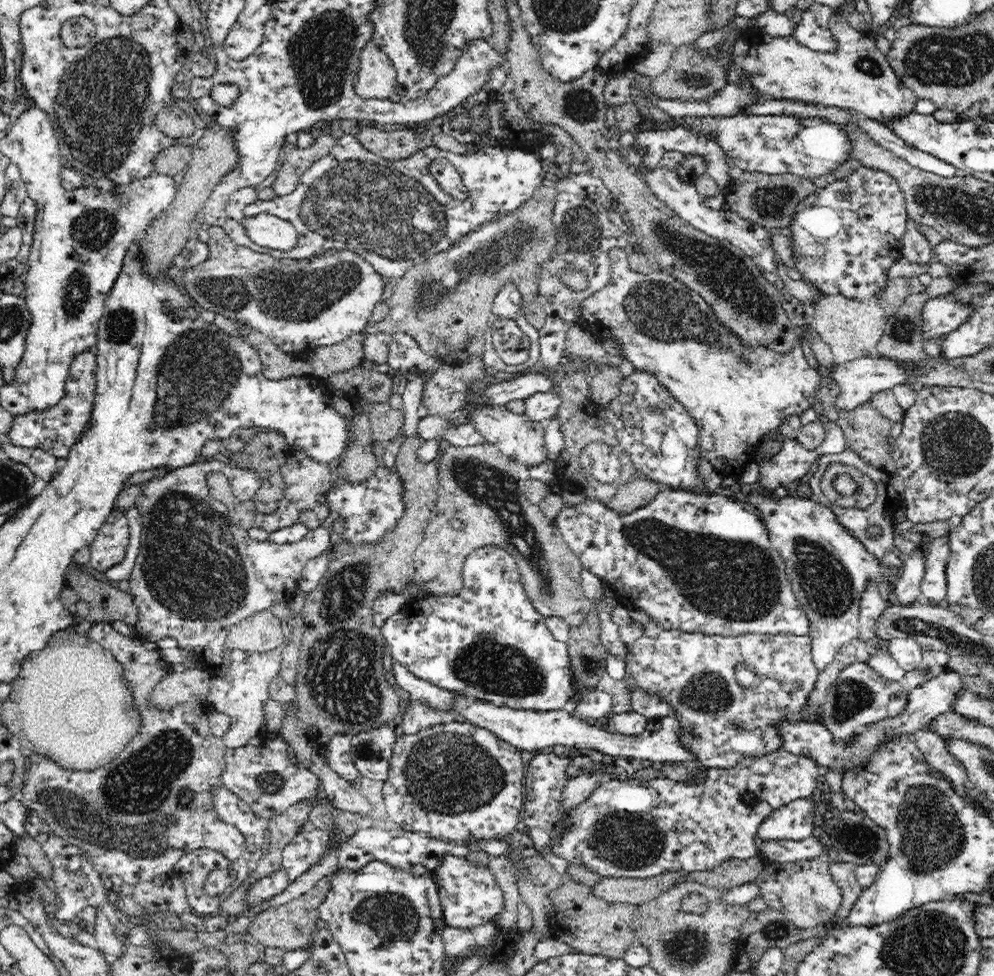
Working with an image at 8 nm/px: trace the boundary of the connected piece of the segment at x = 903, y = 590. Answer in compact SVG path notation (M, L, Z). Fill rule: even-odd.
M919 547L910 555L902 567L902 575L898 579L893 591L896 600L902 606L914 604L922 594L921 582L924 576L924 560Z

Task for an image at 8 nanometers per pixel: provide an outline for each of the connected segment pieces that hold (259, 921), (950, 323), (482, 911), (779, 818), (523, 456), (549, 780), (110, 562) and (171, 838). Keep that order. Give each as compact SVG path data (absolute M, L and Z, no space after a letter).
M329 877L321 878L312 890L278 907L260 910L246 929L252 937L265 947L276 947L284 952L306 949L311 944L312 934L319 926L318 906L326 899Z
M952 296L928 300L919 313L923 341L936 341L940 336L948 335L963 324L966 316L967 306L957 303Z
M448 855L437 868L439 879L439 900L447 924L460 928L491 922L492 916L499 917L503 909L503 892L487 867L471 865L463 857Z
M807 799L779 806L758 826L757 834L764 840L801 841L813 836L813 817Z
M506 407L484 408L474 414L472 423L486 437L488 443L492 443L504 456L528 470L540 467L549 460L544 446L544 424L532 422L524 415L513 414Z
M540 754L540 756L534 757L534 760L528 765L526 765L525 770L525 782L524 782L524 792L525 792L525 804L522 808L522 818L521 827L529 833L529 837L535 843L535 847L529 847L530 851L537 850L548 850L546 847L546 842L551 840L551 829L555 828L555 825L562 821L564 814L558 809L559 801L561 800L563 785L567 782L565 778L565 767L568 765L567 758L564 760L559 760L556 756L549 756L548 754Z
M112 511L90 544L92 559L88 564L102 573L122 564L128 554L128 539L126 515Z
M97 623L94 624L89 630L88 638L92 641L96 641L101 644L106 650L112 653L118 666L122 667L120 677L122 681L130 687L130 693L132 693L132 700L128 707L134 710L134 715L138 713L138 732L130 740L128 744L122 748L121 754L115 757L115 760L108 762L101 768L91 769L90 771L82 771L75 769L66 769L56 761L52 761L52 758L40 755L38 753L30 752L23 749L22 756L26 762L23 770L23 776L18 780L18 794L17 797L22 804L28 808L29 811L35 813L45 824L48 824L54 833L58 834L62 838L72 845L81 846L91 853L93 867L104 877L121 876L123 882L127 882L130 885L135 885L146 880L152 880L158 875L168 875L171 873L172 868L186 852L192 852L198 848L212 848L222 854L229 861L234 862L238 859L242 852L245 850L246 844L244 844L245 838L242 834L242 830L238 829L237 826L231 823L222 821L214 812L211 807L211 794L209 789L215 785L221 785L221 773L226 769L226 752L227 749L224 741L217 736L211 734L211 730L208 724L208 714L212 711L212 706L208 702L196 702L188 701L182 704L176 705L171 711L162 712L154 710L148 707L146 703L146 694L156 686L156 683L166 676L170 671L171 664L166 660L162 659L162 656L158 651L148 650L143 646L143 643L137 637L124 636L120 634L116 628L112 627L111 623Z

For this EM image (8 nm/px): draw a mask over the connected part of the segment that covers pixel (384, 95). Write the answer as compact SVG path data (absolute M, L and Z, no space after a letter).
M372 40L366 45L359 66L360 76L355 85L362 98L389 100L398 84L398 71L393 60Z

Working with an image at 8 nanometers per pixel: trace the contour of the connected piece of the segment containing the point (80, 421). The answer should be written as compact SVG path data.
M89 352L78 355L71 364L71 371L65 386L65 395L58 406L54 406L45 415L28 415L14 418L10 430L4 437L5 441L15 447L40 448L63 461L69 455L71 448L81 439L92 418L94 401L97 395L97 380L95 379L97 366L95 360L96 355Z

